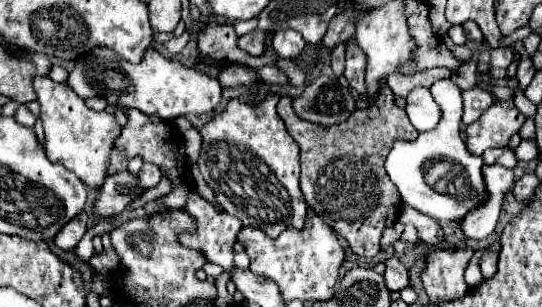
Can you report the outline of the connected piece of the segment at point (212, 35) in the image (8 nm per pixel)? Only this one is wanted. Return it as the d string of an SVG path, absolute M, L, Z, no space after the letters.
M215 18L199 36L201 54L209 56L217 62L241 62L241 64L247 64L247 66L263 66L263 64L275 66L277 58L275 58L275 52L271 48L265 50L263 56L253 58L247 52L235 48L235 42L237 42L237 34L233 30L233 24L221 26L221 24L215 22Z

